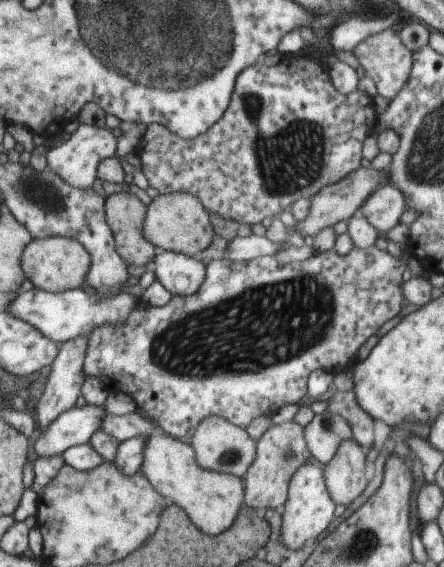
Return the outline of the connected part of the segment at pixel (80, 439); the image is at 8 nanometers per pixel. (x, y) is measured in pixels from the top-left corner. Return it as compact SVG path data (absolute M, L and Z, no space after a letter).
M86 404L82 409L74 407L62 412L41 431L34 443L36 455L39 458L53 458L61 456L72 446L88 444L106 414L104 404Z

